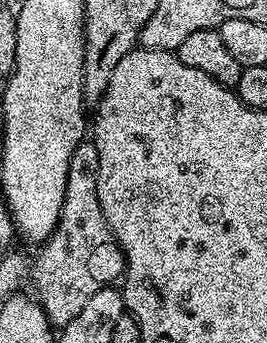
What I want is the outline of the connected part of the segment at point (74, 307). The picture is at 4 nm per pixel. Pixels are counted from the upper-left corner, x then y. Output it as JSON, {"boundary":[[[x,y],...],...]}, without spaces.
{"boundary":[[[92,139],[80,141],[71,155],[61,214],[53,234],[38,249],[41,250],[33,261],[33,270],[30,271],[29,277],[37,288],[36,300],[41,302],[41,308],[49,316],[49,324],[54,327],[71,323],[71,319],[79,315],[79,311],[87,303],[87,299],[95,295],[95,291],[110,288],[116,282],[113,280],[116,277],[118,280],[124,274],[127,264],[125,254],[121,252],[121,244],[103,215],[103,207],[99,207],[99,151]]]}

